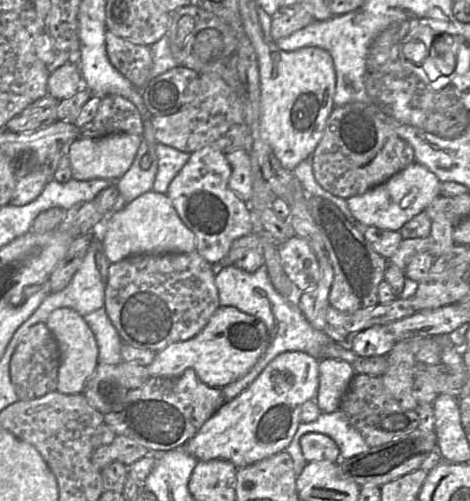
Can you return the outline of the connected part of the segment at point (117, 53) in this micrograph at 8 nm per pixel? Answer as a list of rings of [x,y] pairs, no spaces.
[[[107,30],[106,51],[111,64],[137,89],[146,85],[153,65],[149,46],[133,43]]]

